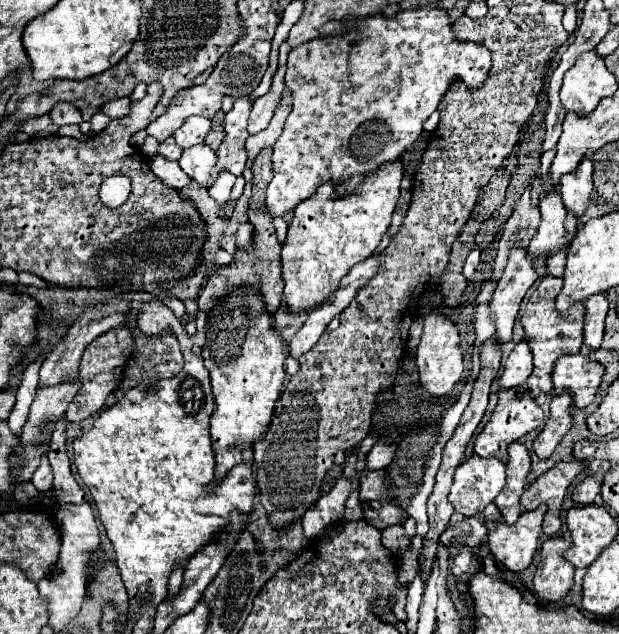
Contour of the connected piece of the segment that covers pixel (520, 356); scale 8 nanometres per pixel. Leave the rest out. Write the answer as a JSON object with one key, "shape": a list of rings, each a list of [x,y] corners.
{"shape":[[[520,340],[516,348],[510,352],[504,372],[500,376],[500,386],[502,388],[514,388],[526,382],[526,378],[532,372],[532,356],[530,356],[530,346],[526,340]]]}

